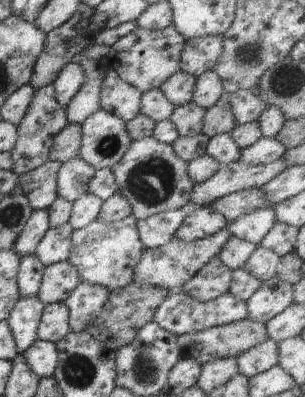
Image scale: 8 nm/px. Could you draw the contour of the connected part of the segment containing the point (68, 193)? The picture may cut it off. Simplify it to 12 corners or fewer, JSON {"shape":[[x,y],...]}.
{"shape":[[80,156],[61,163],[57,194],[74,203],[95,169]]}

